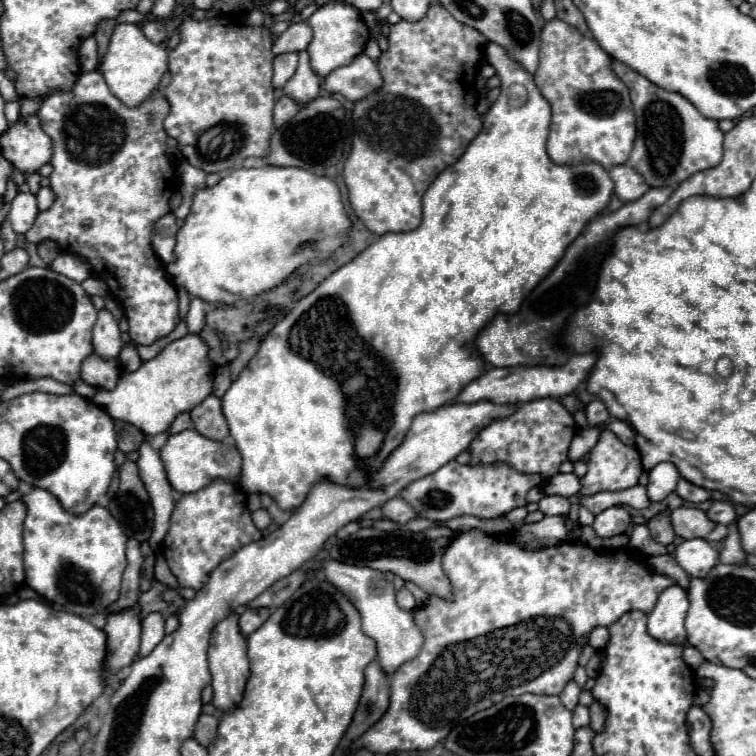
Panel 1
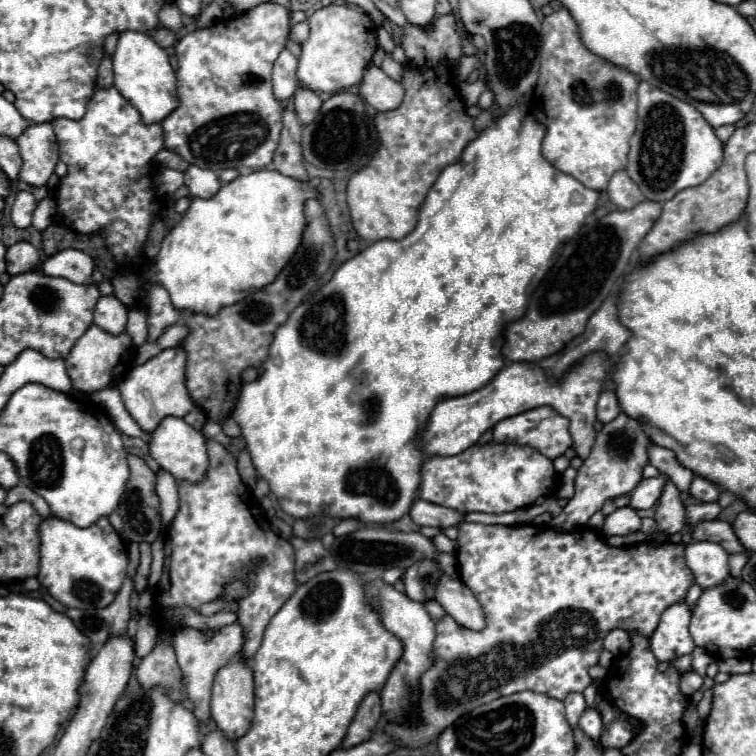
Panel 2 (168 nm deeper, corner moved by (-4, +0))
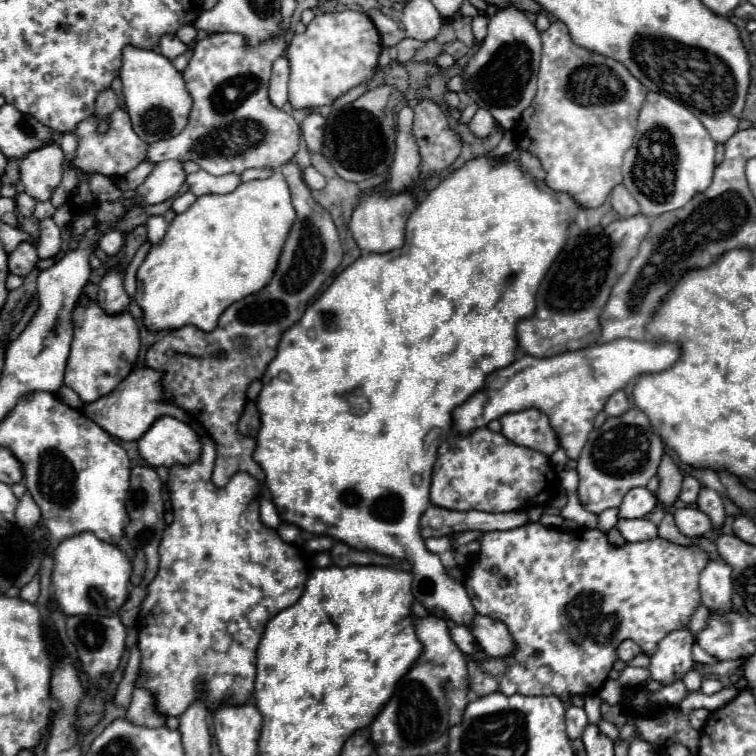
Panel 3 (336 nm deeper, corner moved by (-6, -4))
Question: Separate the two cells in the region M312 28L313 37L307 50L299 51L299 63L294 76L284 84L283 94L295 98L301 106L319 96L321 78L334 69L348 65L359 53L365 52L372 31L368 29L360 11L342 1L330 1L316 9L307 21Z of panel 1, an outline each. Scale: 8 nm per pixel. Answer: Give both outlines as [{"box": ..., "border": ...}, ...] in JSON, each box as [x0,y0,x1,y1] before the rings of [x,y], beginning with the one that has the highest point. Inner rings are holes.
[{"box":[307,1,372,78],"border":[[[330,1],[318,7],[307,23],[313,32],[307,51],[310,54],[312,70],[321,78],[329,75],[334,69],[352,62],[356,55],[365,52],[365,46],[371,40],[372,31],[368,29],[360,11],[342,1]]]},{"box":[283,50,321,106],"border":[[[307,50],[299,51],[299,63],[294,76],[284,84],[283,94],[295,98],[301,106],[319,96],[321,77],[312,70],[310,54]]]}]

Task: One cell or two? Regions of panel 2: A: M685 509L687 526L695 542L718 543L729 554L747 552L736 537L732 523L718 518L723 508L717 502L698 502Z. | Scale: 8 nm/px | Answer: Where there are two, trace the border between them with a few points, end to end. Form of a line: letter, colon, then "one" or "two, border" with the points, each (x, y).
A: two, border (717, 518), (702, 520), (689, 529)

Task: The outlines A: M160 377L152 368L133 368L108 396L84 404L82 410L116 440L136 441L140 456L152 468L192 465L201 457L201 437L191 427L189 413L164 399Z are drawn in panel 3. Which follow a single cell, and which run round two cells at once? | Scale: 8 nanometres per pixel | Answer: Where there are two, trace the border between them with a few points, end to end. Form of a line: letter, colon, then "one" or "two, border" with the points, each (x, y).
A: two, border (189, 423), (174, 416), (160, 416), (137, 439), (137, 442)

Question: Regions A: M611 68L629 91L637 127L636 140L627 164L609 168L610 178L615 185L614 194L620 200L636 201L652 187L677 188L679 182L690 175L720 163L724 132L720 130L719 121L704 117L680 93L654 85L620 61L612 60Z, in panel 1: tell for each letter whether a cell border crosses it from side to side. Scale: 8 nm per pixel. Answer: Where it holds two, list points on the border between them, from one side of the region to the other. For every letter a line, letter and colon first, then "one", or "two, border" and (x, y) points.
A: two, border (626, 164), (629, 164), (650, 187)

